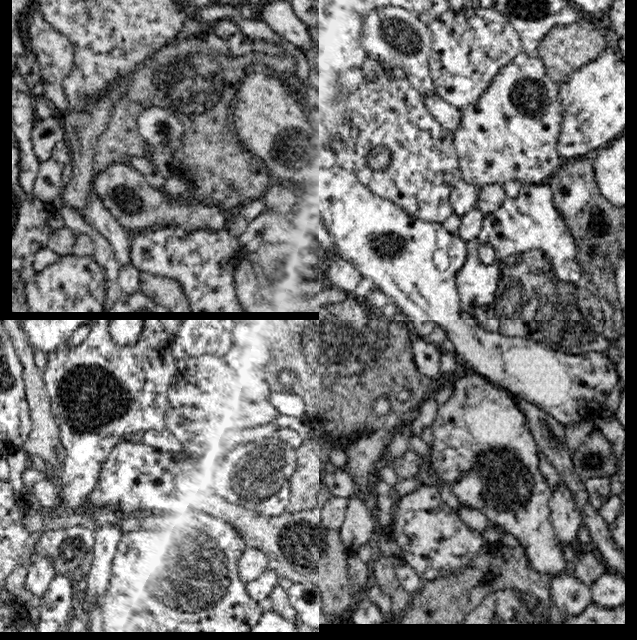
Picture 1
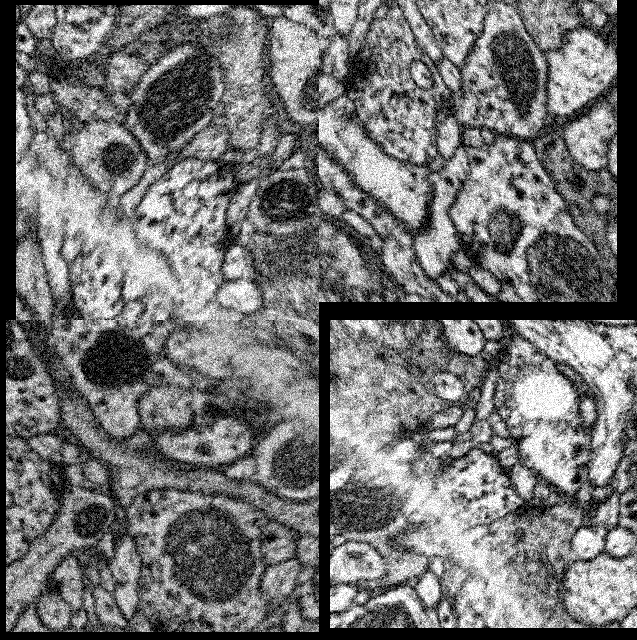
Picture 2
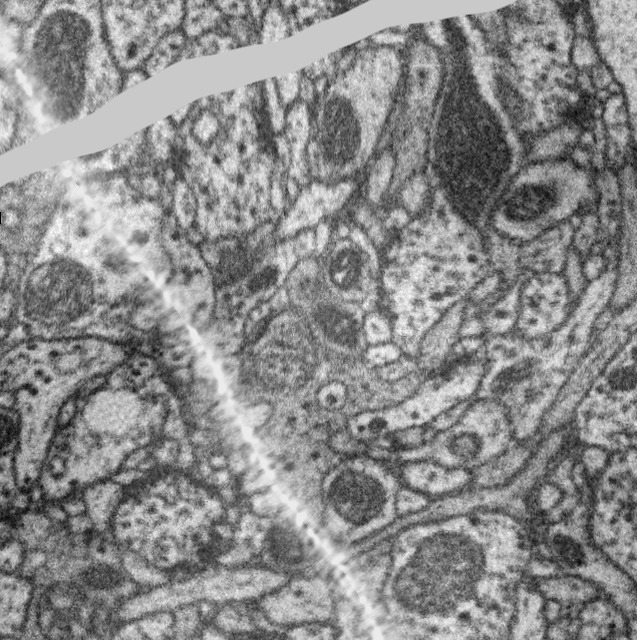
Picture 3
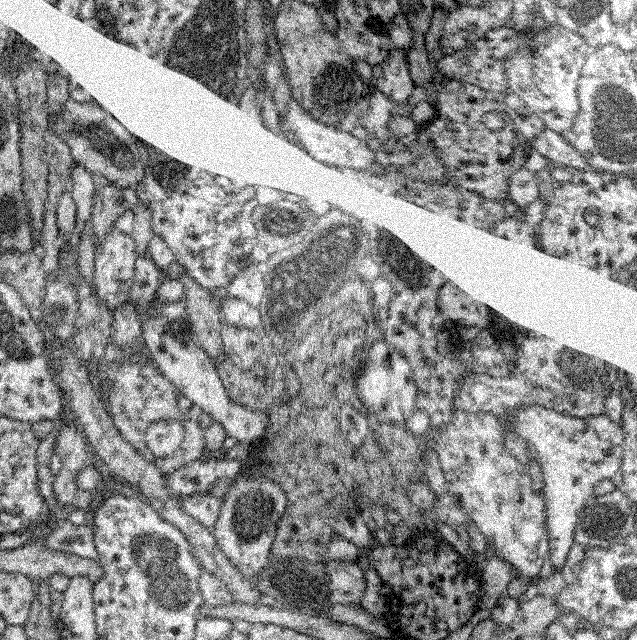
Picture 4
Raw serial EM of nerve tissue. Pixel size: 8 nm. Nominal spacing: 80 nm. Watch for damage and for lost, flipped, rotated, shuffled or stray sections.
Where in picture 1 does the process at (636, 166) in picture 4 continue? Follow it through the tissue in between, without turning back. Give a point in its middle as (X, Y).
(512, 134)

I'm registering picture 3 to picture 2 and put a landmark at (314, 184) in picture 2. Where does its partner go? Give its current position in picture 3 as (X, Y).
(324, 255)

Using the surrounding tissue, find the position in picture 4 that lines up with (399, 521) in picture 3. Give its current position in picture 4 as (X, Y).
(206, 530)

